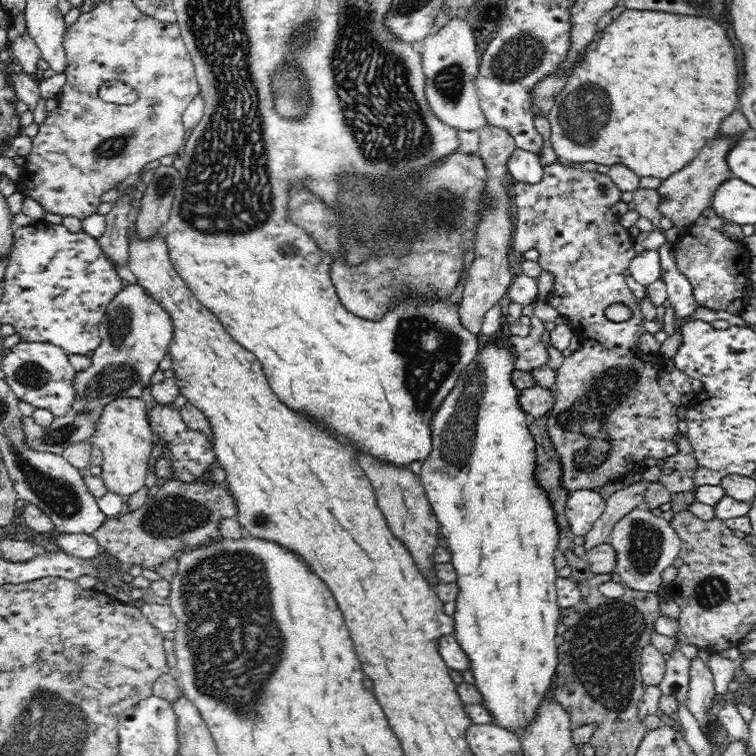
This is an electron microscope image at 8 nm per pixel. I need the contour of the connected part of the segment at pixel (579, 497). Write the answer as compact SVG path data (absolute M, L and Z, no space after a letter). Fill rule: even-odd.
M581 488L569 494L565 506L565 514L575 536L585 536L594 526L594 522L602 516L605 500L595 488Z

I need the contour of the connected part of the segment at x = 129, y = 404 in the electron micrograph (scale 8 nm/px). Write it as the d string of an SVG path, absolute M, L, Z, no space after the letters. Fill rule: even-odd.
M122 397L104 405L92 436L92 444L100 449L103 460L102 476L107 492L128 496L143 487L148 468L153 464L152 448L156 437L152 434L146 403L140 397Z

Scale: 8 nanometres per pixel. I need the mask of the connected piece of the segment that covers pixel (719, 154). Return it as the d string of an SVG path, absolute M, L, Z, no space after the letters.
M718 136L718 138L708 140L706 146L702 148L702 152L698 154L698 158L690 166L685 166L682 170L678 170L676 174L662 179L662 184L656 189L660 193L658 209L660 209L662 216L667 216L674 222L673 226L683 230L686 226L691 225L702 212L710 208L718 186L733 177L726 162L726 156L738 140L740 140L740 136L734 136L734 138Z

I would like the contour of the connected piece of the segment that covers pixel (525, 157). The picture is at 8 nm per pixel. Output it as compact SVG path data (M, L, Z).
M516 148L511 152L506 167L520 183L534 184L542 180L545 166L540 163L540 154Z

